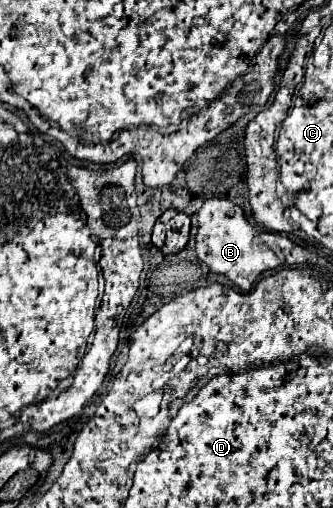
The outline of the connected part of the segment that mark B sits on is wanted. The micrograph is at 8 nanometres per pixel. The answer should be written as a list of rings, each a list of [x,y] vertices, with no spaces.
[[[211,197],[203,203],[203,207],[197,213],[199,231],[197,231],[197,257],[207,263],[215,273],[227,275],[239,289],[249,291],[255,283],[255,279],[267,271],[277,267],[291,267],[291,265],[313,265],[317,261],[317,255],[311,253],[307,247],[301,247],[293,243],[289,237],[271,233],[271,231],[259,231],[253,227],[245,215],[243,209],[231,203],[229,199]]]

